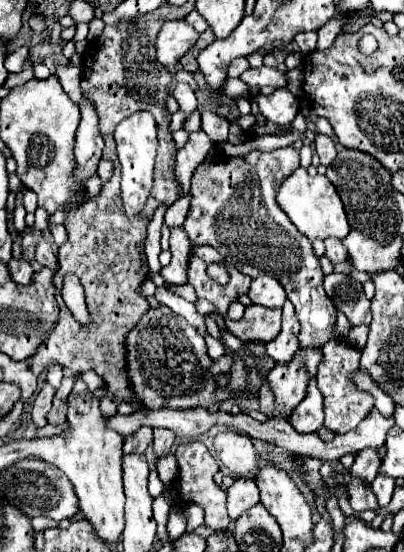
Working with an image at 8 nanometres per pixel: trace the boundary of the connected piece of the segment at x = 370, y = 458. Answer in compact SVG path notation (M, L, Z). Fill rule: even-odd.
M366 448L366 450L360 450L356 454L356 460L350 468L350 472L358 478L362 478L364 482L372 482L378 474L378 468L382 464L382 458L376 454L378 450L376 448Z

